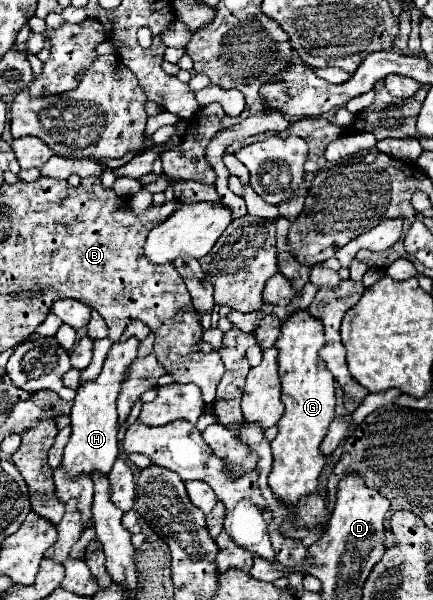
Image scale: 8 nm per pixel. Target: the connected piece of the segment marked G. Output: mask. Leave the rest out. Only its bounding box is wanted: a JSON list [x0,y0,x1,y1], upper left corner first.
[269,310,335,508]

